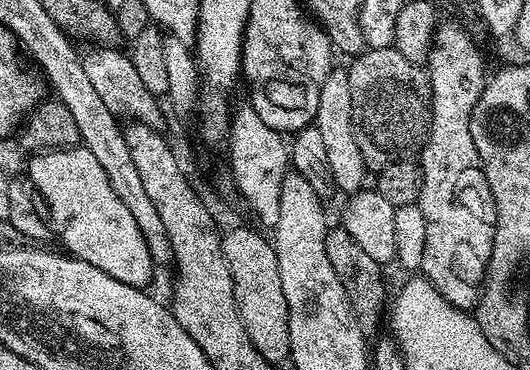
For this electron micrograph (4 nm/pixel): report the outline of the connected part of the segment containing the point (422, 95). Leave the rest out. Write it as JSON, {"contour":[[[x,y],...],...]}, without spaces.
{"contour":[[[394,45],[385,49],[367,49],[363,54],[350,60],[351,67],[346,68],[349,77],[349,89],[353,89],[353,125],[361,157],[368,168],[378,169],[405,159],[422,148],[431,126],[431,86],[427,72],[413,61],[405,61]]]}

